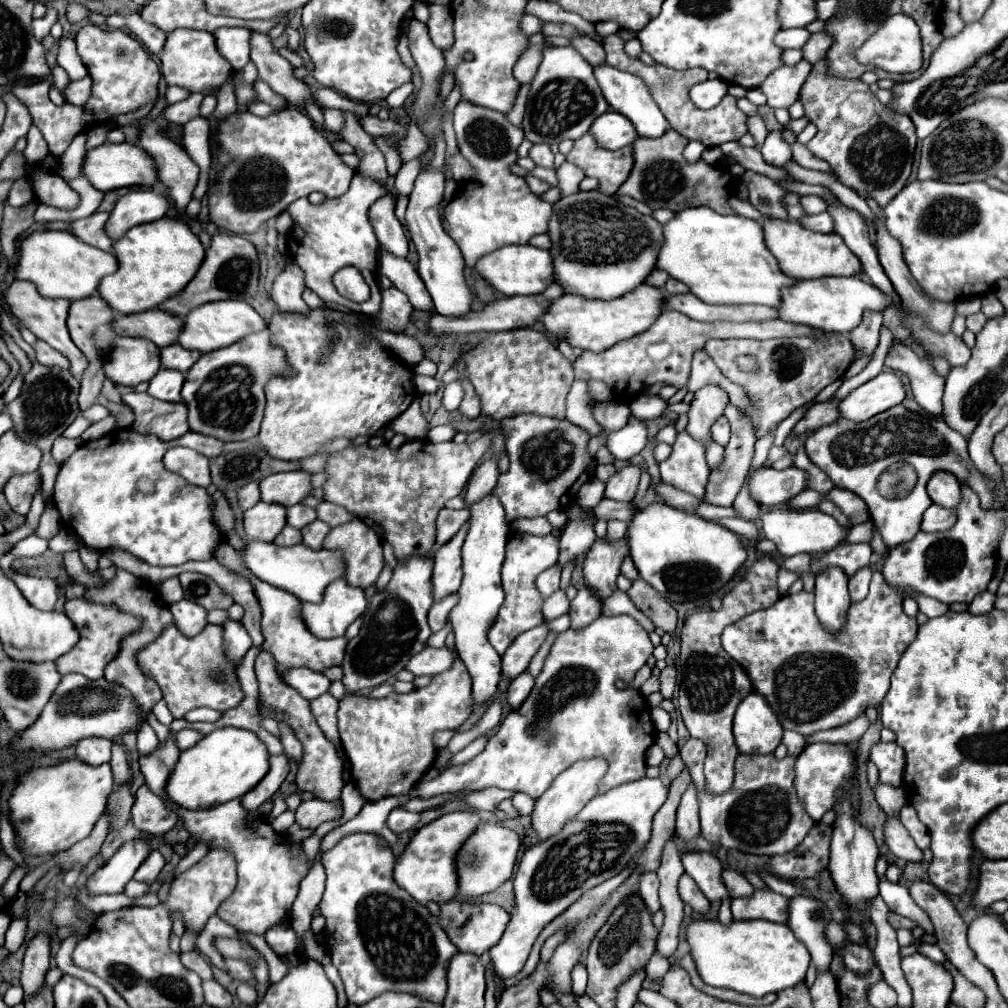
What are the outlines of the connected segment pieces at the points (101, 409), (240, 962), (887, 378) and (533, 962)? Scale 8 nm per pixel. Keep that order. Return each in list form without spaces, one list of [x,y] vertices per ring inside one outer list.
[[[96,403],[96,405],[92,405],[90,409],[86,409],[82,415],[84,415],[90,423],[98,423],[98,421],[102,421],[104,417],[108,417],[108,415],[110,415],[110,411],[108,411],[104,405]]]
[[[226,959],[228,973],[238,981],[250,981],[254,977],[252,965],[246,959]]]
[[[882,371],[878,377],[854,389],[840,403],[840,415],[852,421],[866,421],[876,413],[882,413],[904,401],[904,385],[892,371]]]
[[[635,861],[631,862],[630,865],[628,865],[628,867],[626,867],[626,869],[621,871],[618,875],[615,875],[614,877],[594,887],[589,893],[584,894],[561,915],[550,922],[541,931],[540,935],[536,939],[522,971],[518,975],[506,979],[506,981],[504,980],[505,987],[511,987],[512,985],[518,983],[520,979],[530,975],[540,961],[540,950],[544,941],[556,931],[566,927],[568,923],[583,920],[588,917],[594,908],[604,903],[610,894],[628,878],[634,868],[634,865]]]

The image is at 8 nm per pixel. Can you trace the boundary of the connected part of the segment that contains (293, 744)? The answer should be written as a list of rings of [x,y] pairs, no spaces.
[[[278,723],[278,727],[280,727],[280,733],[282,733],[280,741],[282,741],[282,745],[284,745],[284,753],[286,753],[290,759],[300,761],[300,759],[302,759],[302,745],[300,745],[300,741],[294,737],[294,733],[292,733],[284,723]]]

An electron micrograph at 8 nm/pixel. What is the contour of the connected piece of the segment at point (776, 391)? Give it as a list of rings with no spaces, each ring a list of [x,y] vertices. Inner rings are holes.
[[[824,333],[822,337],[792,337],[792,339],[768,339],[768,341],[752,341],[752,339],[710,339],[706,343],[706,353],[718,365],[724,377],[742,385],[748,395],[758,403],[760,411],[748,413],[752,423],[756,425],[756,435],[766,435],[776,423],[786,419],[794,409],[812,401],[826,385],[836,379],[842,379],[848,365],[854,359],[852,343],[842,333]],[[736,355],[754,355],[758,357],[760,371],[758,373],[742,373],[734,365]]]

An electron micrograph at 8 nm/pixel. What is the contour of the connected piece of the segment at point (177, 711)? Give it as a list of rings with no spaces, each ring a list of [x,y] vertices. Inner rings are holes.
[[[208,623],[195,637],[186,637],[175,624],[169,625],[156,643],[138,653],[138,665],[144,673],[156,679],[174,719],[182,719],[196,707],[228,711],[238,707],[244,699],[244,691],[236,679],[236,669],[222,647],[222,625]]]

